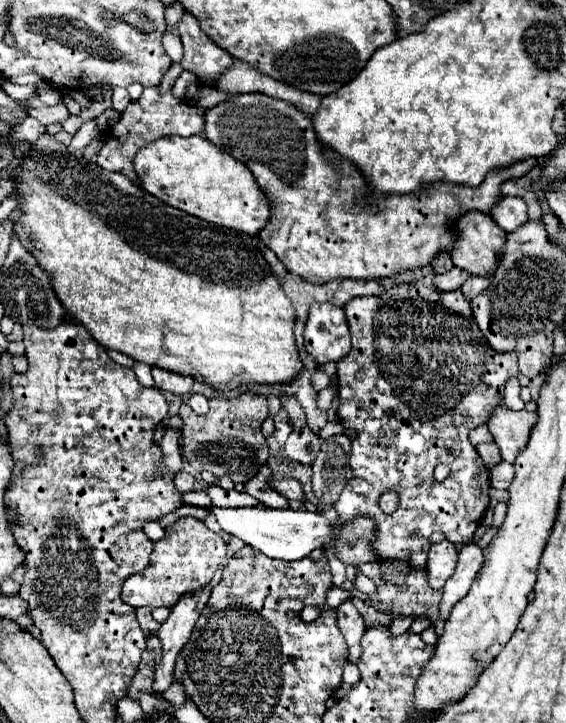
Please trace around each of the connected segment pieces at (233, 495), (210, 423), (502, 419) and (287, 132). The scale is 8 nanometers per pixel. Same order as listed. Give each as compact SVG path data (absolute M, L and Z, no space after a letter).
M210 486L204 492L210 496L214 508L244 508L244 506L256 506L259 503L256 498L248 496L246 492L238 494L236 490L224 490L220 486Z
M242 394L232 400L211 398L205 416L196 414L188 404L184 404L178 414L184 420L180 438L182 458L198 472L208 470L216 478L228 476L234 482L248 482L268 462L268 442L260 432L260 424L268 416L268 402L264 396Z
M498 404L490 418L488 428L494 436L494 442L502 450L502 460L512 464L516 460L516 454L524 450L528 442L528 434L532 430L532 422L536 422L536 414L528 410L510 410L506 404Z
M260 92L240 94L210 108L206 114L204 136L252 170L256 182L260 184L260 188L264 188L272 202L270 222L258 232L260 240L278 256L288 272L312 284L326 284L336 278L388 278L428 266L442 252L450 254L458 240L454 228L456 220L472 210L490 214L490 210L502 196L500 184L512 178L516 170L516 166L510 166L508 170L492 170L478 188L440 182L438 186L420 188L410 196L384 196L372 202L368 200L366 180L352 162L336 158L332 152L326 152L328 156L322 154L322 146L312 130L312 120L308 114L286 100L272 98Z

